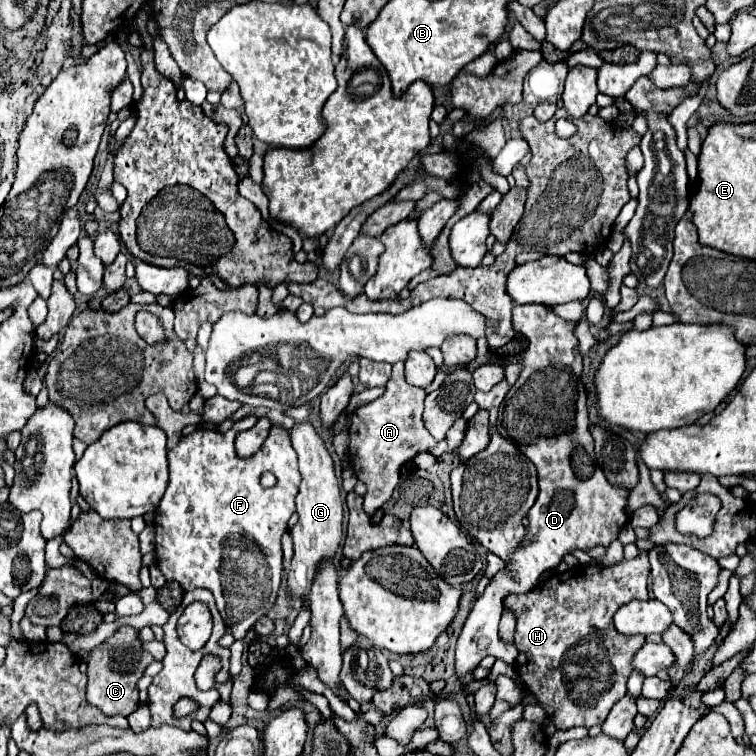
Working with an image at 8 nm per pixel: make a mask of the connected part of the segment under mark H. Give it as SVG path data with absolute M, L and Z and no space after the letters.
M640 551L632 561L620 561L618 565L578 565L566 573L556 573L546 581L538 583L524 595L504 597L504 609L512 611L518 619L516 625L516 671L526 689L538 697L546 715L554 721L556 729L570 729L582 725L586 729L602 725L612 705L626 695L626 681L632 673L630 657L638 647L644 645L644 637L626 637L616 631L612 617L618 607L634 601L648 599L648 577L650 561L648 553Z

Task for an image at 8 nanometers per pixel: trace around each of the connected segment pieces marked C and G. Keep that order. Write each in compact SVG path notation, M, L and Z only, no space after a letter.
M122 627L118 629L110 639L106 639L100 647L92 649L90 661L88 661L88 687L86 697L88 703L98 707L104 715L124 715L128 717L138 709L138 689L136 681L142 677L146 665L154 661L152 655L142 651L138 629Z
M310 421L296 423L290 429L290 437L294 451L298 453L302 483L300 483L300 493L296 497L296 511L300 519L290 529L290 535L294 539L294 557L292 557L292 571L288 575L288 595L304 599L310 593L310 585L316 575L318 563L326 557L332 557L340 543L342 499L340 499L340 485L334 475L334 461L326 449L324 437L314 429L314 425Z

